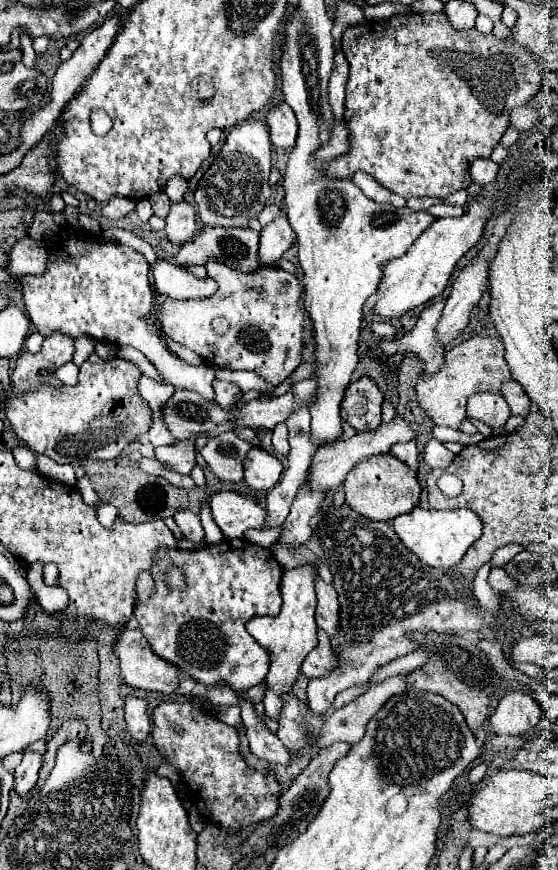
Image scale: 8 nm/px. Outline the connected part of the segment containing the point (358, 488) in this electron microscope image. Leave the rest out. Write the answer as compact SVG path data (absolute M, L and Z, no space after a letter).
M377 455L371 459L363 459L359 467L353 467L343 481L345 503L357 511L359 515L371 521L391 521L407 511L411 511L419 503L421 485L417 483L417 471L395 459L393 455Z

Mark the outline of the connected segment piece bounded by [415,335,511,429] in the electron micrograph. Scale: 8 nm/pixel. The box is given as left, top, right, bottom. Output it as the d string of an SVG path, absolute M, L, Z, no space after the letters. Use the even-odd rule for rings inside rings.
M471 337L453 349L445 353L445 361L441 369L433 375L421 373L417 385L415 385L415 397L419 407L425 411L425 415L433 421L433 425L445 425L451 429L459 429L459 423L467 417L465 415L465 403L467 397L473 393L489 391L499 393L501 383L511 379L507 361L505 361L505 349L499 337Z

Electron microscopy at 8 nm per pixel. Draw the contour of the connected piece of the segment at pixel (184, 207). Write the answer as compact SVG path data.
M185 199L179 203L171 203L171 211L165 217L167 227L165 233L171 243L187 243L195 237L197 233L197 223L195 223L195 209L191 203Z

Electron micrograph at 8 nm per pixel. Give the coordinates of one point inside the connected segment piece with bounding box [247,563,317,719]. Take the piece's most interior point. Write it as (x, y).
(289, 636)

